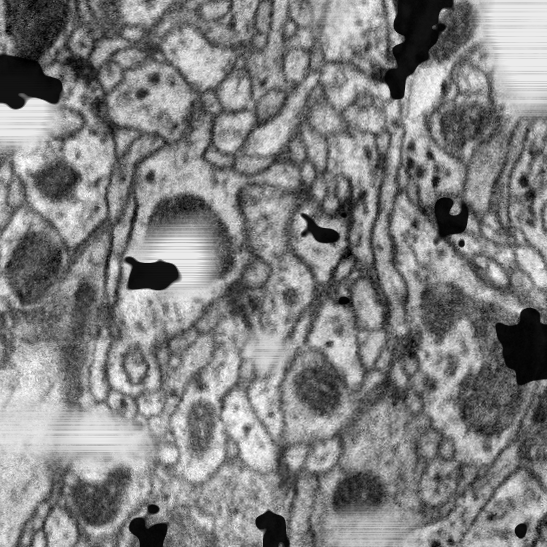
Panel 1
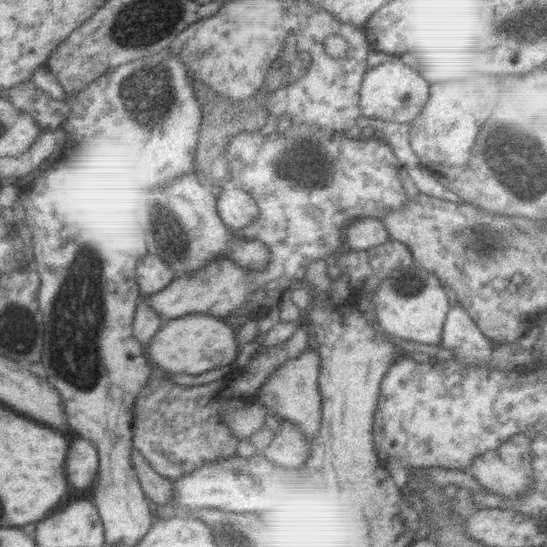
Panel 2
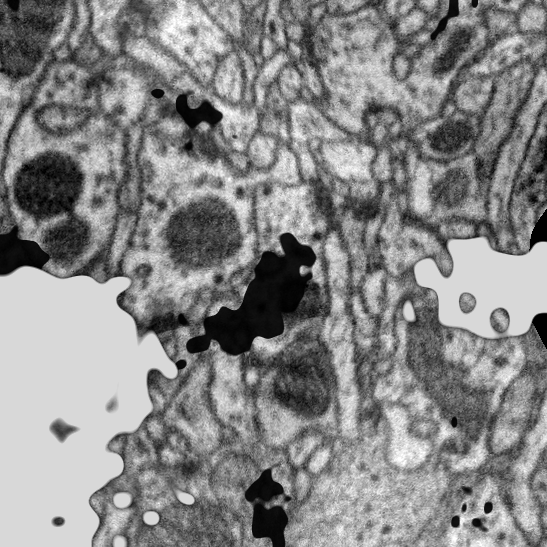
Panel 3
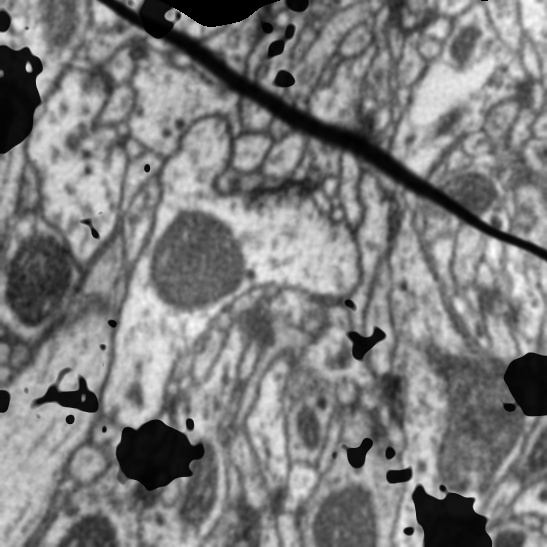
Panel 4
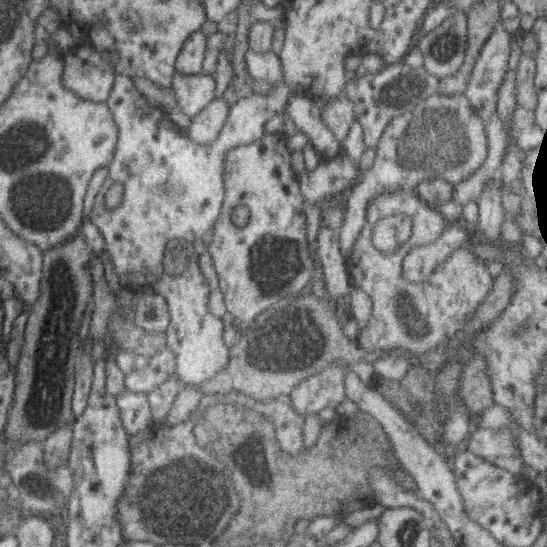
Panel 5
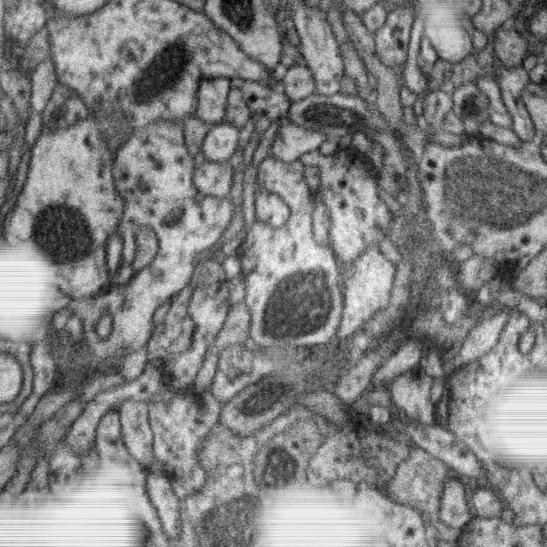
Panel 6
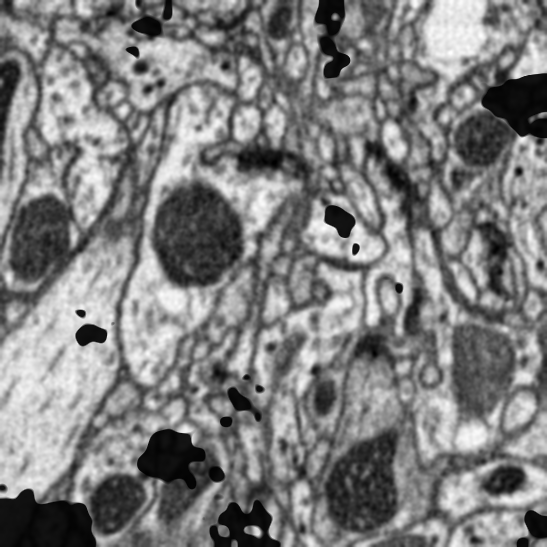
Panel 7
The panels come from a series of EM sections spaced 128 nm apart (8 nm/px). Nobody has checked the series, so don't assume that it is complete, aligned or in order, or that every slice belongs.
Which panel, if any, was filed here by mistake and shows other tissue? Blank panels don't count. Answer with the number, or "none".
2

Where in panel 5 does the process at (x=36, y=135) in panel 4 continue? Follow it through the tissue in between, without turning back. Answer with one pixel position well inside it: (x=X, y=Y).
(x=45, y=145)

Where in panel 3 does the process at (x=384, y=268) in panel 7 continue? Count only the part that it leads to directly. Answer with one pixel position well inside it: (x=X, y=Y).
(x=350, y=162)

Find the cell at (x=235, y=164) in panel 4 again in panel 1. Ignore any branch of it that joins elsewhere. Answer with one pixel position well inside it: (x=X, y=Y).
(x=231, y=131)

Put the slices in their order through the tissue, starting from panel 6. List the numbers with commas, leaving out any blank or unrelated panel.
6, 5, 3, 1, 4, 7

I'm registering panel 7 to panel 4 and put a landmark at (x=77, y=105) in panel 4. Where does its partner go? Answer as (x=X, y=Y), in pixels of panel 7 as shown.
(x=73, y=88)

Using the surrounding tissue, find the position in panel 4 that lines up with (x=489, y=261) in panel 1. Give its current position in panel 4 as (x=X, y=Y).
(x=479, y=318)

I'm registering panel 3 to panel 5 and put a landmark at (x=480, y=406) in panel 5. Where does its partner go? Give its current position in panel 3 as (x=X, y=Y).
(x=487, y=449)

